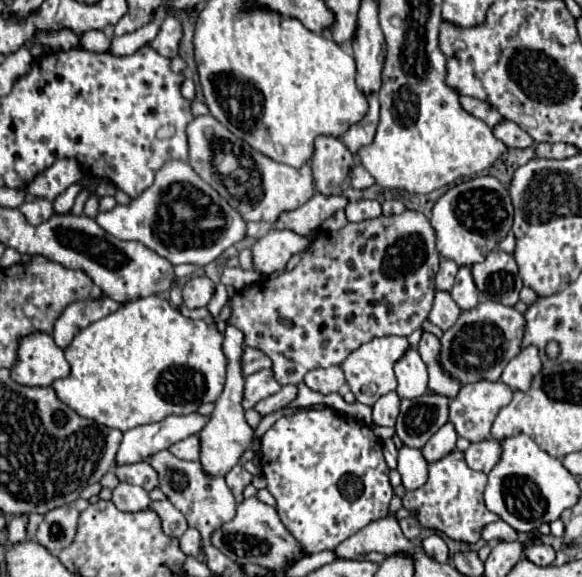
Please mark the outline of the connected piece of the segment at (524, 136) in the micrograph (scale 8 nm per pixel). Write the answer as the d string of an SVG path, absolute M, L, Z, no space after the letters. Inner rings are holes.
M502 122L502 124L494 126L494 134L508 148L530 148L530 146L534 146L532 136L528 136L528 132L524 132L518 124L512 124L512 122Z

